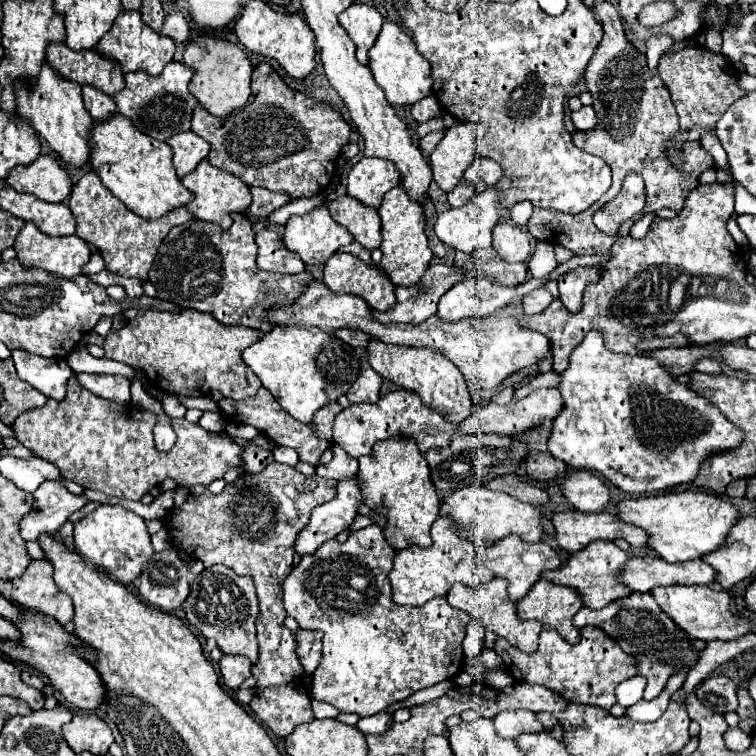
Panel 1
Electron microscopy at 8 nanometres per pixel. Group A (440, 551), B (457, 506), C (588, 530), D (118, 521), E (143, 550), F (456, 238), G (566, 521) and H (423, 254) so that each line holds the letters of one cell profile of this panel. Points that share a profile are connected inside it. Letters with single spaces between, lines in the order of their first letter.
A
B
C G
D E
F
H

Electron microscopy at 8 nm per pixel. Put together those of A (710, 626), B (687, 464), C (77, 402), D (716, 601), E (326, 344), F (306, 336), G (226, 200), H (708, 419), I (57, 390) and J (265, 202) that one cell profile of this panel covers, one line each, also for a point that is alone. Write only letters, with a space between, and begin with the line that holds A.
A D
B H
C
E F
G
I
J

